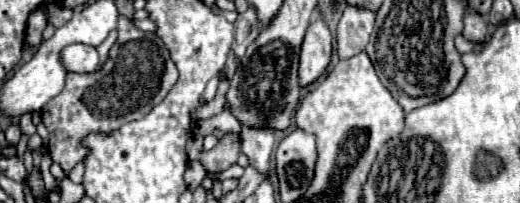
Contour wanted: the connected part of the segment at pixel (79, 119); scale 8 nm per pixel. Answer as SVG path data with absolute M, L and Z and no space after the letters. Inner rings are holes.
M119 16L119 36L113 48L109 50L109 56L99 72L93 74L73 74L69 72L65 78L65 88L59 96L55 96L47 106L41 110L41 122L49 130L49 154L53 162L59 162L59 166L69 172L77 162L81 162L87 154L87 148L81 144L81 138L89 132L111 132L121 128L127 122L139 120L151 112L155 104L159 104L171 86L177 82L177 68L169 56L167 46L159 36L153 32L141 32L131 24L131 18Z

